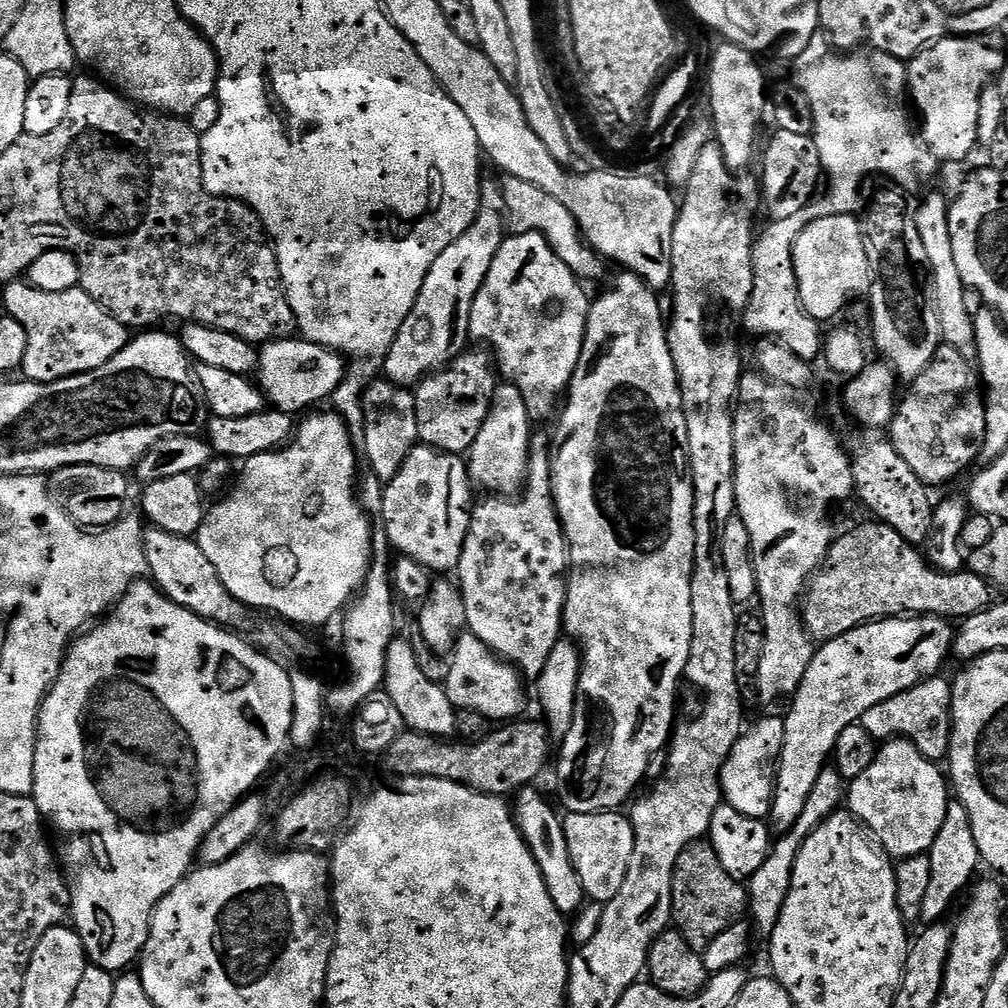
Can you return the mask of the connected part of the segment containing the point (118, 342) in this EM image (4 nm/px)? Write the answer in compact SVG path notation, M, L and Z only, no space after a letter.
M13 282L7 285L3 292L3 311L13 316L18 322L22 322L22 327L26 330L26 358L22 369L22 376L25 380L58 382L62 378L98 370L98 366L110 362L114 354L118 354L128 345L129 329L113 318L102 305L94 302L94 298L90 298L90 294L86 294L79 286L61 292L51 292L50 290L38 290L33 284L27 282Z

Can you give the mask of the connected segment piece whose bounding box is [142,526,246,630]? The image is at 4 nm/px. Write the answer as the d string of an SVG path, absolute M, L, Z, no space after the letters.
M148 526L142 532L142 547L144 549L143 563L146 565L147 575L148 572L152 575L149 576L151 583L155 584L166 598L170 598L178 606L198 614L203 620L210 620L212 623L229 630L239 629L239 624L244 620L244 612L246 613L245 605L234 599L230 590L226 590L226 586L222 586L222 578L218 578L218 570L214 570L214 566L210 566L210 558L206 558L206 554L202 554L195 539L170 534L161 528Z

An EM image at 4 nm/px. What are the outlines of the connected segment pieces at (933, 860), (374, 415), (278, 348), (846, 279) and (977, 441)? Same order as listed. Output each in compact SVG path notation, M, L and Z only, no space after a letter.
M958 802L949 803L946 822L942 822L942 830L938 830L938 838L932 843L926 855L930 858L930 890L926 890L920 920L925 925L930 925L945 919L944 915L952 903L956 899L959 901L965 889L973 883L972 875L975 874L976 867L981 867L982 864L978 842L974 842L974 830L970 826L970 814L966 812L966 806Z
M376 378L364 389L364 438L362 441L362 456L368 459L371 475L377 476L381 484L389 484L402 470L406 458L418 446L418 414L416 413L415 395L407 387L392 383L387 378Z
M303 338L271 340L258 352L258 387L275 411L304 414L323 405L320 404L323 400L325 403L340 389L346 375L344 363L346 360L341 353Z
M855 215L827 216L810 222L810 226L798 234L792 253L800 301L818 322L834 319L844 307L847 309L856 302L851 300L867 297L872 291L870 258L866 258L864 235Z
M942 346L937 350L930 366L926 366L920 377L911 381L907 388L908 393L905 396L903 393L902 399L897 403L896 414L890 425L890 439L894 450L902 454L903 460L910 465L910 470L914 470L914 474L918 474L923 484L948 484L959 472L966 471L975 462L976 456L978 460L984 446L986 414L977 373L973 365L968 364L962 354L958 354L958 350Z

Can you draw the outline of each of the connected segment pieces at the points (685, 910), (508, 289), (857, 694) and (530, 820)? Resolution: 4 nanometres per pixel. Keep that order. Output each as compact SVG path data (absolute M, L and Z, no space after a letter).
M707 839L695 840L682 850L682 854L678 854L678 862L672 875L672 924L679 929L694 951L704 953L709 941L732 924L740 922L749 908L747 887L741 881L730 878L730 874L726 874L722 862L718 862L718 854L714 854L714 846L709 844Z
M517 232L502 242L474 298L468 323L469 337L489 344L484 346L490 349L499 375L521 391L533 421L544 420L552 411L557 411L580 361L590 307L590 296L584 293L583 287L585 285L572 273L570 266L552 251L542 232Z
M910 616L869 620L867 624L858 626L838 638L823 641L813 651L806 678L802 678L795 696L791 697L792 709L789 710L788 716L783 717L784 745L776 769L776 792L772 796L770 813L771 827L777 833L788 832L794 826L794 822L798 822L798 814L802 814L802 806L806 806L806 798L810 798L810 790L814 790L818 774L824 772L830 757L835 753L842 730L846 730L846 726L851 724L860 723L870 706L878 706L886 702L886 698L894 698L894 694L902 694L922 680L933 679L939 673L936 671L943 666L944 659L950 656L953 639L953 625L944 617Z
M529 786L515 793L514 819L532 857L538 862L550 900L565 916L572 916L583 907L586 897L573 863L570 862L569 847L566 845L561 817L559 815L556 817L555 810L544 801L543 794L535 792L536 790L535 787Z

